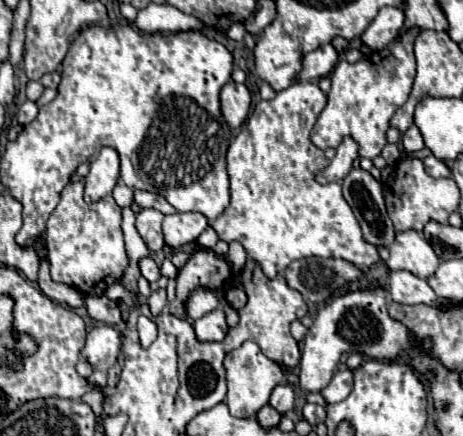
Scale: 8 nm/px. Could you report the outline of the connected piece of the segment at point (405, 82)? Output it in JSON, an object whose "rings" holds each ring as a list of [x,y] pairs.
{"rings":[[[419,30],[397,38],[391,46],[387,46],[379,56],[375,54],[371,60],[363,58],[355,64],[339,62],[331,74],[331,90],[327,94],[327,106],[317,118],[311,130],[311,142],[325,150],[337,148],[345,136],[351,136],[359,142],[359,156],[375,158],[381,154],[387,144],[385,132],[389,130],[389,120],[395,110],[407,102],[411,92],[411,84],[415,78],[415,60],[413,60],[413,38]]]}

